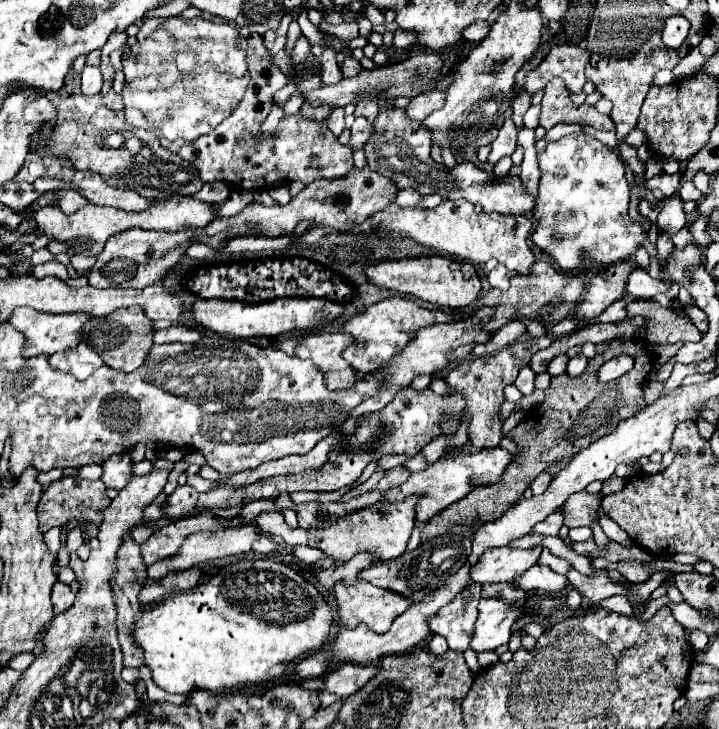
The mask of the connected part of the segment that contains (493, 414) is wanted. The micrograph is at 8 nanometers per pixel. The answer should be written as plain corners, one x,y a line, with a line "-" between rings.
542,336
542,338
530,338
530,340
522,340
516,342
504,350
500,350
494,356
484,356
484,358
468,358
464,362
460,362
456,368
452,368
446,374
446,384
452,388
450,394
462,394
466,400
466,408
464,412
470,416
468,422
468,440
470,444
480,450
480,448
496,448
502,440
502,416
500,416
500,406
504,402
504,386
512,384
518,376
518,370
522,366
528,364
528,360
540,350
540,348
548,348
548,344
552,344
550,336

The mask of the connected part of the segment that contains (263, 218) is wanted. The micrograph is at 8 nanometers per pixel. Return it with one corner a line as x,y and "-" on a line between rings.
352,168
352,172
346,178
338,178
338,180
314,180
310,186
306,186
296,198
292,198
290,204
286,206
272,206
266,208
258,202
248,204
242,212
236,216
229,218
218,218
213,220
206,227
206,234
212,236
221,231
226,231
231,236
245,236
250,225
258,224
258,228
262,230
264,236
280,236
280,234
288,234
294,230
294,226
300,220
312,220
316,226
330,226
334,230
350,230
352,224
362,224
366,218
370,218
374,212
384,210
388,204
394,202
398,190
394,188
394,184
372,172
370,168
362,168
356,170

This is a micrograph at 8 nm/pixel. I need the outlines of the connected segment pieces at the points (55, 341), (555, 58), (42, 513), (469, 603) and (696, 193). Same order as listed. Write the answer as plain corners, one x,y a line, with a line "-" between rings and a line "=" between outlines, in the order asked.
16,308
8,322
24,334
24,356
52,356
54,352
66,352
68,348
76,348
80,342
78,334
82,330
82,324
90,320
88,314
48,314
42,316
42,312
36,312
32,308
=
558,44
548,52
548,56
538,64
538,68
528,72
524,90
534,96
550,82
550,78
560,76
570,92
580,94
586,84
584,68
588,60
590,60
588,48
576,44
=
64,476
52,482
46,492
42,492
42,498
38,504
40,532
48,532
54,526
64,528
70,520
86,520
86,522
98,524
108,504
110,504
110,498
106,496
106,486
100,480
82,480
78,476
=
470,582
468,588
464,588
450,604
446,604
436,616
432,616
432,620
428,620
430,632
444,636
452,650
468,650
478,616
478,602
480,584
=
684,180
682,188
678,190
678,196
682,198
682,202
688,202
688,200
700,202
700,200
702,200
702,192
700,192
700,190
696,190
696,186
692,184
692,180

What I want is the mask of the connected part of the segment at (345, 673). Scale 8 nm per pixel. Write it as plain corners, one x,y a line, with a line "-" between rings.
342,664
332,672
324,674
324,686
318,690
320,706
326,708
336,700
346,700
350,694
358,692
370,676
376,674
376,668
362,664

